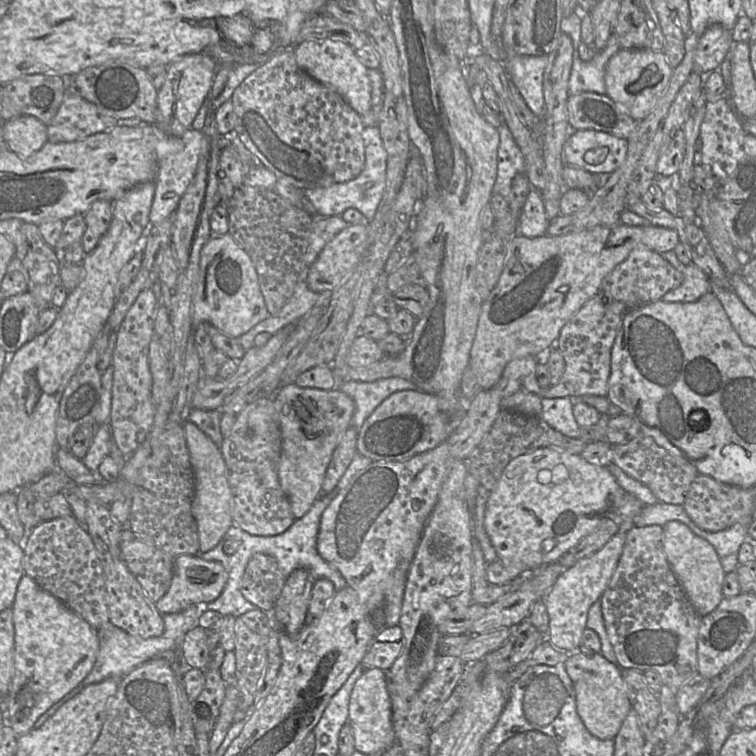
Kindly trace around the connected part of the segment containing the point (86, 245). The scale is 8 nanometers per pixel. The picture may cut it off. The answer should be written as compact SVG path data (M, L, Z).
M99 200L94 202L83 214L86 230L81 243L86 255L89 255L98 245L101 237L108 230L113 214L113 201Z

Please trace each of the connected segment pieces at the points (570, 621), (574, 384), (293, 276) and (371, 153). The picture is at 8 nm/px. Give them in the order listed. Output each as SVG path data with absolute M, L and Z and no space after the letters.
M620 521L618 532L600 550L566 568L544 596L549 616L548 640L561 653L570 654L579 649L589 609L606 590L621 556L625 534L633 526L633 521Z
M600 291L570 318L554 343L554 348L564 357L564 372L557 384L547 388L543 397L607 396L612 347L627 312L622 303L609 301Z
M245 185L238 187L232 198L221 200L226 202L229 233L251 257L260 282L267 309L270 314L277 314L292 297L299 275L305 268L305 256L310 243L312 231L312 215L304 209L296 207L281 197L274 190Z
M365 126L362 132L365 151L365 164L361 173L354 179L335 183L329 187L304 190L306 198L316 208L320 216L341 216L348 208L361 211L369 221L376 215L386 188L387 152L383 146L377 126Z

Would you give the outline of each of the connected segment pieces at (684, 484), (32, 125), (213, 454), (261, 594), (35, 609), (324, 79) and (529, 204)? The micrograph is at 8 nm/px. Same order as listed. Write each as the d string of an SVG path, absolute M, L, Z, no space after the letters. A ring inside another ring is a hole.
M640 432L625 444L611 445L613 463L628 476L647 486L658 501L683 505L689 487L699 474L697 469L681 457L672 455L653 438Z
M22 115L3 124L7 147L18 156L28 158L48 142L48 126L32 115Z
M185 421L183 427L195 475L195 496L191 510L198 528L200 552L207 552L217 546L233 524L231 489L219 447L192 421Z
M256 553L251 557L244 571L241 591L250 603L271 613L285 581L286 576L280 571L275 557Z
M27 575L19 581L11 609L15 632L14 675L6 694L9 705L5 723L21 736L31 731L41 715L77 688L90 673L99 652L99 638L98 630Z
M333 39L306 40L295 45L293 53L298 66L316 81L335 90L360 116L371 110L368 69L352 47Z
M531 187L518 216L518 232L526 237L543 236L549 223L543 195Z

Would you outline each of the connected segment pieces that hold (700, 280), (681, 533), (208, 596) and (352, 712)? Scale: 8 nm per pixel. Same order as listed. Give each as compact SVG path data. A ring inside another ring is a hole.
M685 265L683 282L681 285L668 293L662 300L666 302L694 302L706 293L711 292L712 280L698 266Z
M680 521L667 522L662 531L663 550L678 584L695 612L700 617L708 615L725 597L722 590L725 572L720 557L706 540L694 534Z
M180 555L174 558L174 575L166 594L155 605L161 614L177 613L199 603L216 600L222 593L228 580L228 573L221 563L207 561L198 555Z
M369 668L356 681L350 695L348 723L352 727L355 748L364 754L380 754L396 742L392 722L392 704L386 671Z

